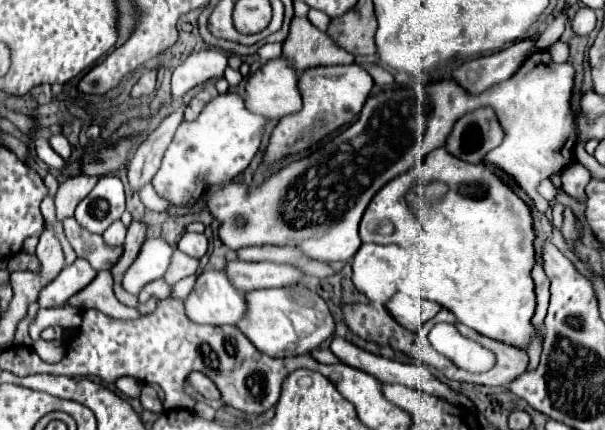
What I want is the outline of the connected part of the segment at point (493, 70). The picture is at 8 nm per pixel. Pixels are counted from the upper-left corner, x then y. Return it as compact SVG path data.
M524 38L496 54L474 58L460 64L452 70L452 78L456 78L458 84L462 84L462 88L470 90L472 94L484 92L488 90L488 86L510 78L520 68L522 60L530 54L532 48L534 40Z

